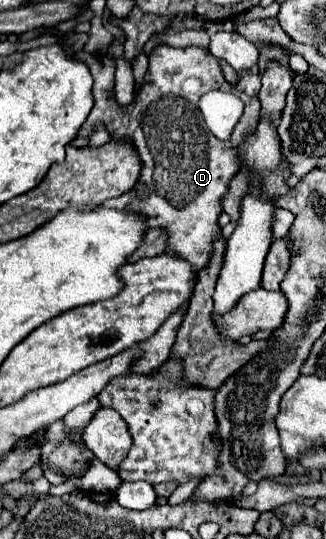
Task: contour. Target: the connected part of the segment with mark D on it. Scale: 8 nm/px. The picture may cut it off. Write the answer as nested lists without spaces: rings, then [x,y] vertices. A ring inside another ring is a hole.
[[[157,46],[149,58],[149,70],[145,76],[145,84],[137,92],[133,104],[129,104],[127,108],[119,108],[115,100],[109,100],[109,92],[115,86],[115,78],[113,78],[115,62],[111,58],[107,58],[105,54],[99,56],[99,54],[87,54],[87,52],[77,52],[77,58],[83,60],[91,68],[91,74],[95,78],[95,84],[93,84],[95,106],[91,110],[91,116],[81,126],[79,138],[89,138],[93,134],[93,130],[97,128],[97,124],[103,124],[113,140],[131,142],[131,146],[139,152],[139,158],[143,164],[137,184],[129,192],[125,192],[123,196],[105,200],[101,206],[115,208],[115,210],[129,210],[129,212],[147,216],[147,220],[145,220],[147,228],[163,228],[169,232],[165,254],[179,256],[179,258],[187,260],[191,264],[193,272],[199,274],[203,268],[207,268],[207,264],[213,256],[213,242],[221,234],[221,226],[217,222],[217,218],[221,214],[219,200],[229,190],[229,180],[235,176],[235,172],[241,166],[241,156],[239,156],[241,142],[247,138],[247,134],[253,132],[253,128],[257,128],[259,100],[245,96],[245,92],[241,92],[237,88],[231,88],[223,80],[223,70],[221,70],[219,60],[215,56],[211,56],[211,52],[207,48],[201,48],[201,46],[187,46],[187,48]],[[225,86],[227,86],[227,92],[231,90],[231,94],[235,94],[243,100],[245,110],[243,110],[243,116],[237,122],[231,138],[221,142],[211,132],[207,132],[203,116],[199,112],[199,98],[209,90],[225,90]]]

